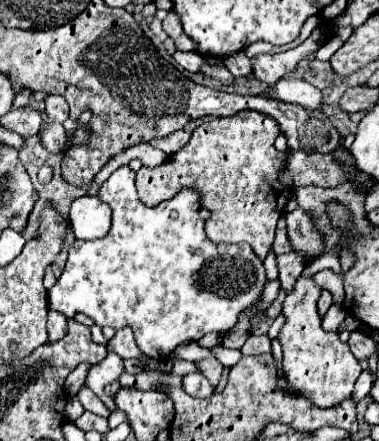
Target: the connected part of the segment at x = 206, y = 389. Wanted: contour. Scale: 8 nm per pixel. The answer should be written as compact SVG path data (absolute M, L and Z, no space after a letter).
M188 373L184 379L182 379L182 387L188 395L192 397L208 397L214 393L214 385L202 375L202 373Z

